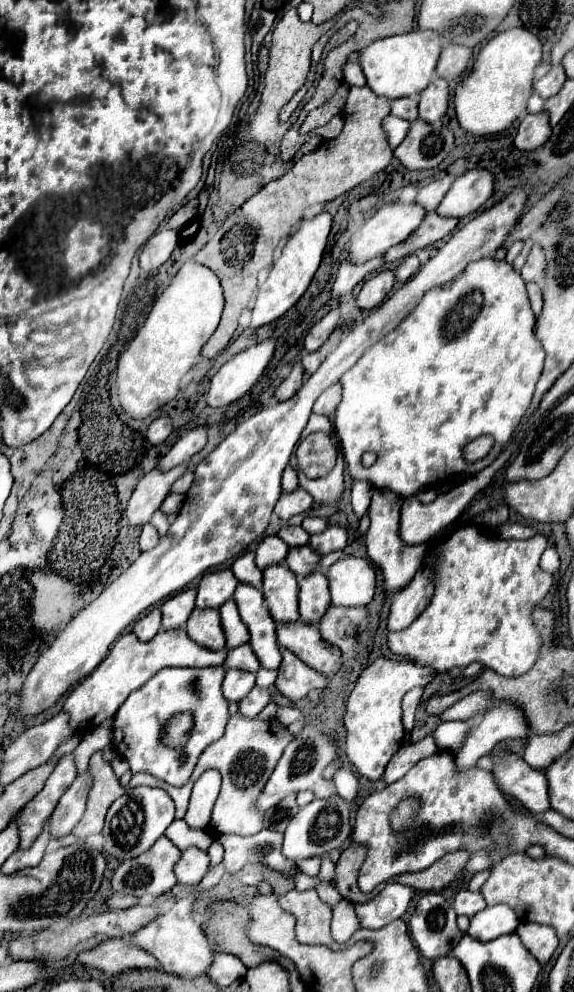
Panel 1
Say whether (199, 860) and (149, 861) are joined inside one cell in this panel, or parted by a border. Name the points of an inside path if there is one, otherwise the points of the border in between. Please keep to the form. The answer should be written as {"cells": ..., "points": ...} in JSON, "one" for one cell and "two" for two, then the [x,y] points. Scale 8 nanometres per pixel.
{"cells":"two","points":[[177,883],[177,878],[174,874],[174,868],[176,862],[178,862],[178,860],[180,859],[181,851]]}

